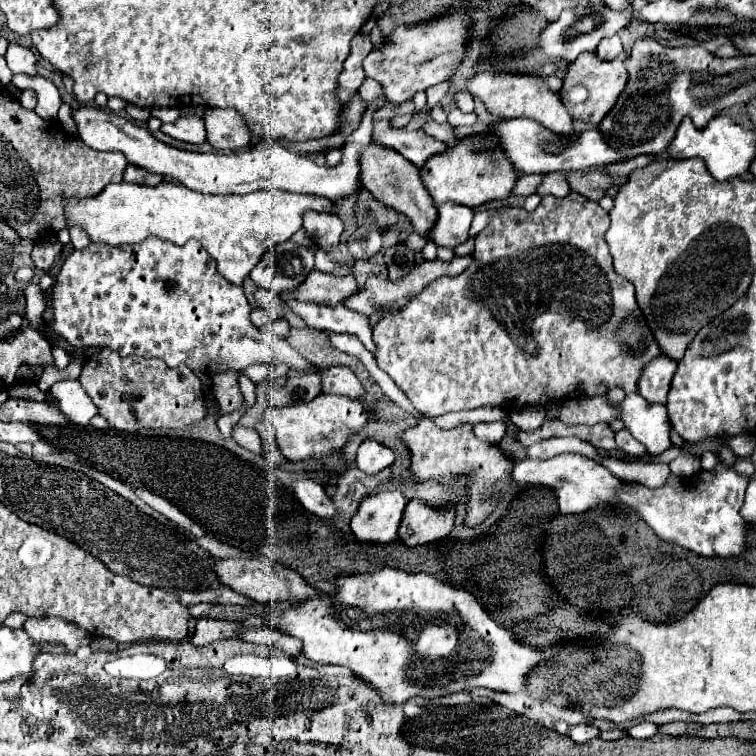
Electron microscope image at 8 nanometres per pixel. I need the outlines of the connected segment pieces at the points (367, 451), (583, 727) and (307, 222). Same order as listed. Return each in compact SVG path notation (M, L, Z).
M366 440L358 448L356 466L366 474L378 474L394 464L394 452L376 440Z
M578 724L578 726L570 728L570 738L574 742L586 742L586 740L592 740L598 736L600 736L600 728L596 728L594 724Z
M328 212L302 214L302 228L320 248L336 248L342 234L342 220Z

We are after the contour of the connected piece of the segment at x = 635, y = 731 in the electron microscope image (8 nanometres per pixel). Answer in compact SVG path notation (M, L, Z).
M642 722L642 724L638 724L638 726L628 728L628 732L630 732L632 738L644 740L644 738L652 738L652 734L658 732L658 726L656 726L656 724L650 724L650 722Z

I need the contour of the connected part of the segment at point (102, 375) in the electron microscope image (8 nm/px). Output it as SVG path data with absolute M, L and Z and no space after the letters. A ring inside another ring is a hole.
M100 350L98 354L90 356L84 362L80 384L92 398L92 402L100 408L100 414L108 418L112 428L128 428L132 432L140 428L184 428L200 422L206 416L200 378L184 364L168 368L160 358L136 358L136 356L120 358L112 350Z

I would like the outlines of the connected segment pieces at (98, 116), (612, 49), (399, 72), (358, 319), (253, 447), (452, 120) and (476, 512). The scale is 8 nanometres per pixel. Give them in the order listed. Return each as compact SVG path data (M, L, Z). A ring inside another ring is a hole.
M380 98L378 104L370 104L370 108L364 112L362 124L356 130L356 134L350 136L346 146L342 148L342 160L332 166L318 166L314 160L284 150L276 140L266 138L258 146L254 146L248 152L236 152L236 154L198 154L198 152L186 152L172 148L168 144L158 142L146 128L138 128L124 116L112 114L108 110L100 110L96 106L82 106L74 112L74 120L78 126L80 140L88 144L94 150L102 152L122 152L128 160L128 164L140 166L152 174L160 174L172 180L178 180L180 184L206 194L248 194L264 188L280 188L288 192L300 192L300 194L312 194L312 196L324 196L332 204L342 204L344 200L358 196L358 154L362 146L368 146L374 142L372 138L372 120L374 112L384 106L384 98Z
M612 36L612 38L604 38L598 48L596 48L596 54L602 58L602 60L612 60L612 58L618 58L618 54L622 54L624 48L622 48L622 42L618 36Z
M444 16L436 22L398 26L382 48L370 52L370 78L386 88L386 98L392 104L412 100L416 92L424 92L434 84L444 82L464 58L464 44L468 40L470 18L466 16Z
M286 300L284 304L294 314L298 314L304 322L308 322L308 326L314 326L320 330L330 330L330 332L340 332L340 334L354 334L360 338L360 342L366 346L368 352L376 354L368 318L348 310L346 306L330 308L330 306L322 306L322 304L296 302L296 300Z
M234 426L234 440L246 448L248 452L256 454L256 456L264 456L264 446L260 444L260 436L256 430L250 430L250 428L244 428L244 426Z
M454 108L454 110L448 112L448 124L454 126L454 128L458 128L458 126L472 126L474 122L476 122L476 114L474 112L464 114L458 108Z
M424 418L418 426L404 432L402 440L408 444L408 448L412 452L412 472L416 474L418 480L438 478L444 484L450 484L456 476L472 472L472 476L474 476L474 480L470 484L472 500L470 500L470 508L468 508L468 516L466 516L468 526L474 526L474 524L482 522L492 512L492 508L496 506L500 496L488 494L482 500L482 492L492 488L494 482L498 482L502 476L512 472L512 464L502 456L500 450L496 450L496 446L480 442L472 434L472 428L468 424L464 424L460 428L454 428L454 430L440 430L430 418Z

